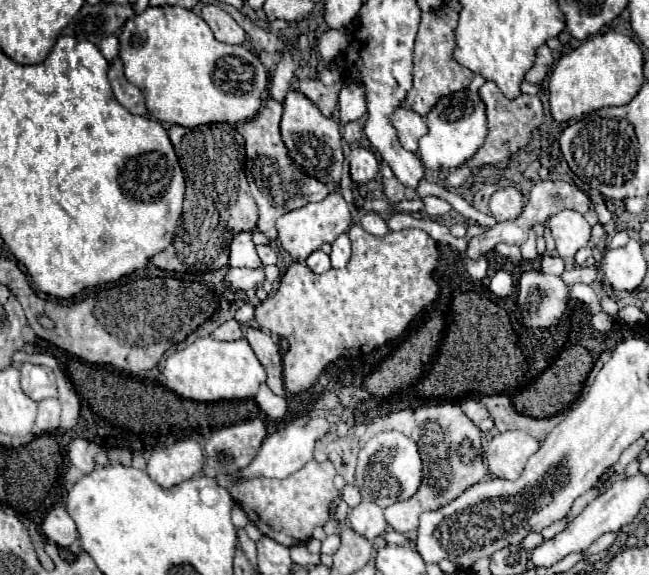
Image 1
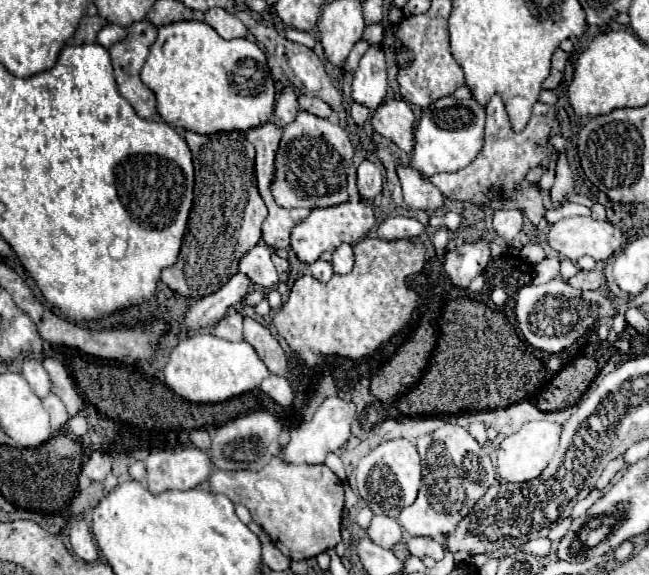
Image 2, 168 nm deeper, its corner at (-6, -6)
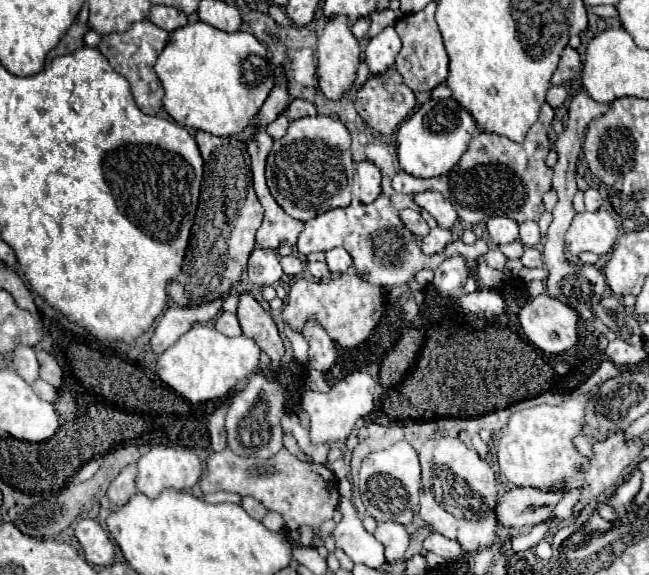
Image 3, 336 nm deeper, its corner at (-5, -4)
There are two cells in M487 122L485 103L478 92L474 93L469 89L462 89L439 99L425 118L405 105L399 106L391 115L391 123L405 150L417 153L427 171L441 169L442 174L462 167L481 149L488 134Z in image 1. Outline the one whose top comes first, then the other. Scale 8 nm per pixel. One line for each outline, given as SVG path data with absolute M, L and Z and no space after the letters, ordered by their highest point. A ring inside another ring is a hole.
M462 89L439 99L424 119L428 133L421 137L417 154L427 171L441 169L442 174L445 174L462 167L481 149L488 134L485 103L478 92L474 93L469 89Z
M402 105L391 115L391 123L395 126L399 142L405 150L417 153L421 137L428 133L428 126L423 116Z

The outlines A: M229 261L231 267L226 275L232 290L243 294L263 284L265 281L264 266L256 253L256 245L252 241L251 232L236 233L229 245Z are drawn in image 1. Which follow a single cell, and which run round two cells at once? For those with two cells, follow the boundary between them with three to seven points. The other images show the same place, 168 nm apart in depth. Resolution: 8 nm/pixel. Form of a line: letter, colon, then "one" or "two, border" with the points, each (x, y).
A: two, border (261, 266), (246, 266), (231, 268)

